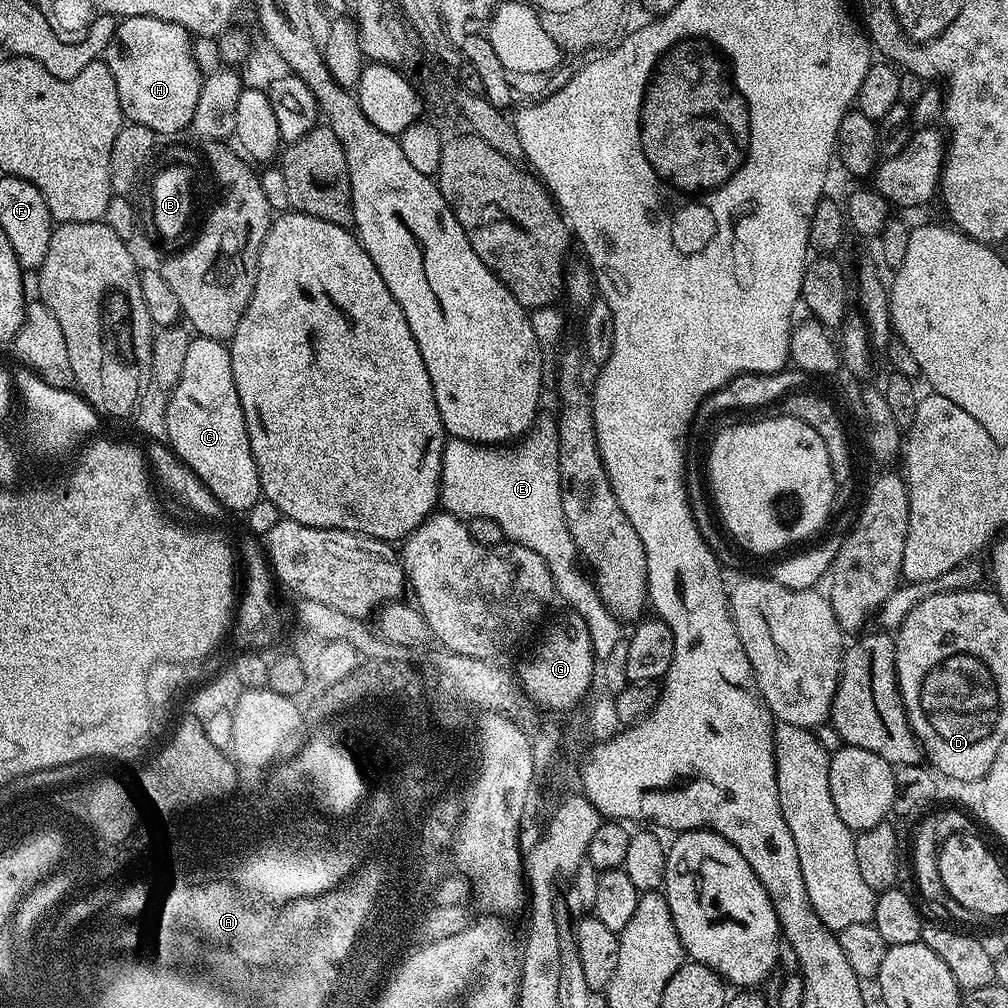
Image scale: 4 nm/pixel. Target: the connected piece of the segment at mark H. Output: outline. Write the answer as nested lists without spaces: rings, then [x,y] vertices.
[[[126,16],[108,44],[106,63],[118,86],[118,102],[133,124],[150,126],[161,137],[189,127],[202,77],[192,57],[193,37],[174,22],[153,16]]]

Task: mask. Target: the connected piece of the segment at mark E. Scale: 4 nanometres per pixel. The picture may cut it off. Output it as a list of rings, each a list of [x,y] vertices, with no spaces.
[[[537,415],[536,420],[527,433],[519,440],[507,446],[489,446],[475,444],[457,436],[448,436],[442,450],[442,474],[440,475],[440,504],[443,511],[451,516],[458,516],[465,521],[493,520],[507,539],[514,544],[521,544],[534,554],[538,554],[546,562],[550,574],[556,583],[556,596],[569,604],[571,611],[579,619],[586,622],[592,639],[592,649],[597,661],[604,662],[607,656],[612,656],[622,648],[623,632],[621,621],[612,616],[600,598],[600,592],[595,583],[580,570],[578,553],[574,546],[574,538],[570,538],[570,530],[566,530],[566,514],[562,514],[562,490],[558,478],[558,426],[557,417]]]

